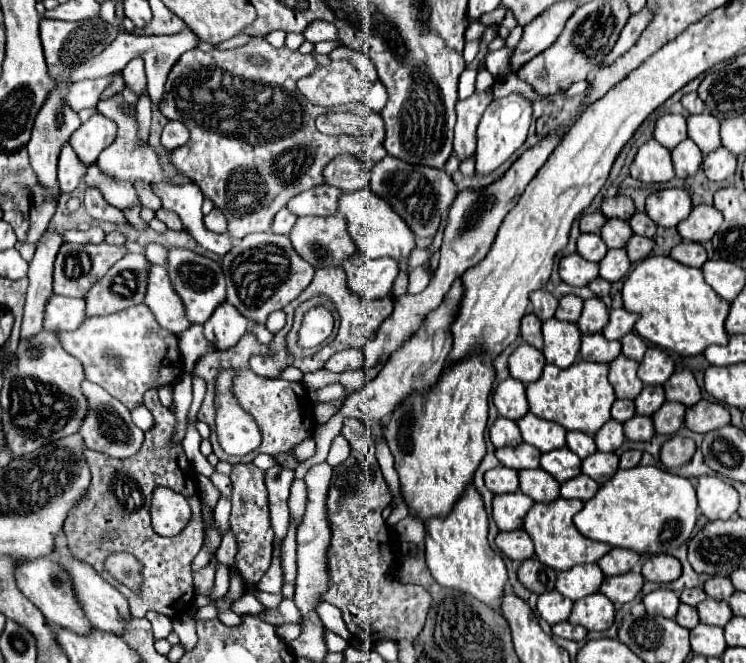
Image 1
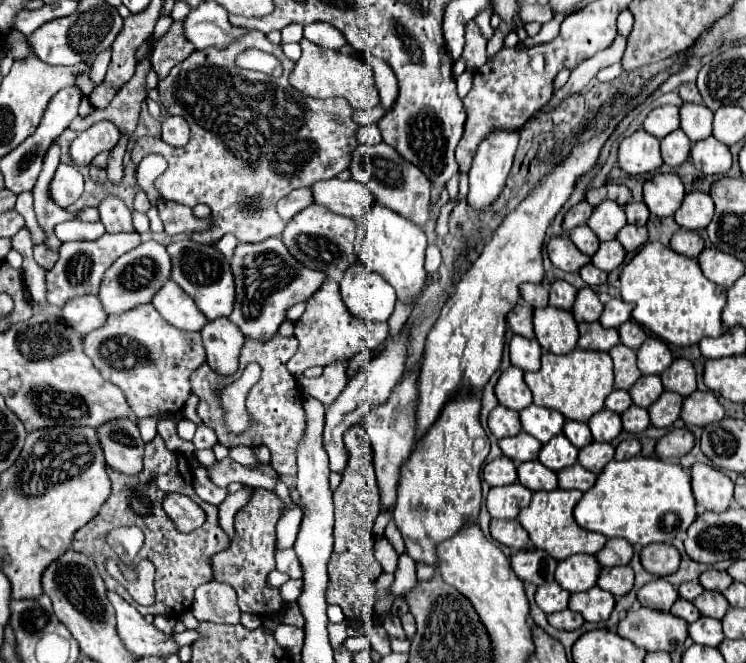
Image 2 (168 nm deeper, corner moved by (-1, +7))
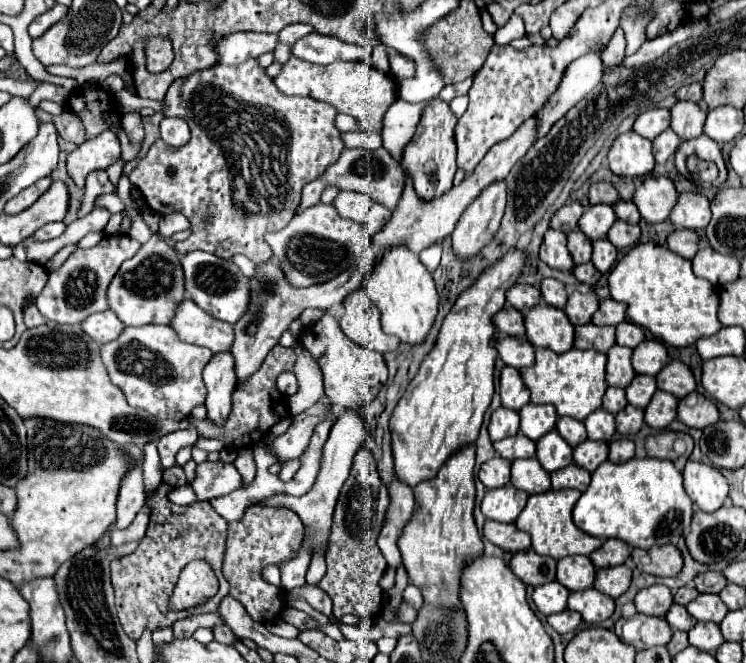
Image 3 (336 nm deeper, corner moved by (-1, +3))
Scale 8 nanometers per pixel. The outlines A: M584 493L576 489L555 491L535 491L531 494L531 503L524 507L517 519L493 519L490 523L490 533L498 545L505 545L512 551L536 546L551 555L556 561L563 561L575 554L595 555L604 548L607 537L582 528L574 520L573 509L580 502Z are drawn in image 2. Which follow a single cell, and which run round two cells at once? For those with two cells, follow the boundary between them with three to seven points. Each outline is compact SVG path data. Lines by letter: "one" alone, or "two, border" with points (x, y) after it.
A: two, border (517, 519), (526, 532), (532, 544)

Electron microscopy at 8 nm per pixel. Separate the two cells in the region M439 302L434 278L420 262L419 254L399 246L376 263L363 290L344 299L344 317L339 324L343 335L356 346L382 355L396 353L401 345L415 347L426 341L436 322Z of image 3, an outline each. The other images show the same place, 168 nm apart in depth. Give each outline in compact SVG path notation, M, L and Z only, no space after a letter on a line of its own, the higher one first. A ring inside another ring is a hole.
M404 246L388 250L372 269L364 289L380 311L385 334L396 336L405 346L420 346L426 341L437 319L440 296L419 254L410 253Z
M358 290L344 299L344 317L339 324L343 335L356 346L377 354L396 353L402 345L396 336L387 335L381 327L381 314L369 298L368 291Z

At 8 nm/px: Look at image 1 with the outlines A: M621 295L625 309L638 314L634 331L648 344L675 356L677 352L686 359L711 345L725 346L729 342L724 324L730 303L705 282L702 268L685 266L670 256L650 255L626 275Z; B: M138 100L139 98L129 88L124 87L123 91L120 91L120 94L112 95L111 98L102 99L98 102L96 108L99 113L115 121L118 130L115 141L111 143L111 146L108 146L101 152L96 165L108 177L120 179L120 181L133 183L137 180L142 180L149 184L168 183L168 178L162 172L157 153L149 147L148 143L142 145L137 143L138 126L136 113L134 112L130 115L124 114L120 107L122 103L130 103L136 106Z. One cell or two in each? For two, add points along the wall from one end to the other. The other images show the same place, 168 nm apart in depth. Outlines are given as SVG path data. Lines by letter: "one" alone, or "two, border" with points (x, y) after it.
A: one
B: one

